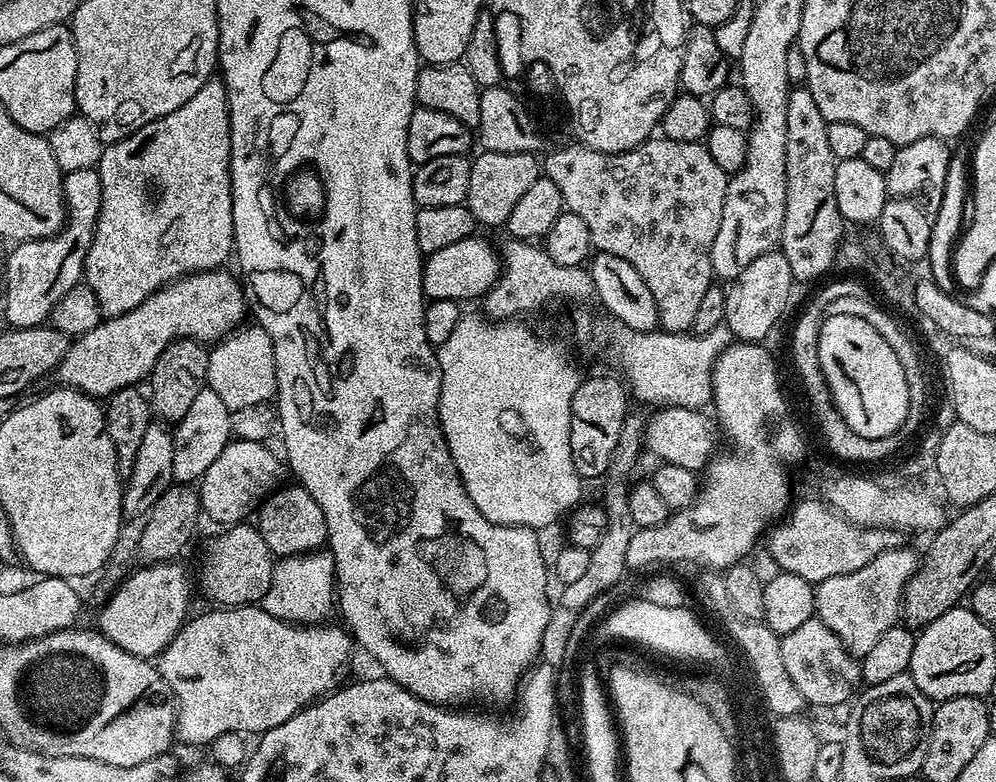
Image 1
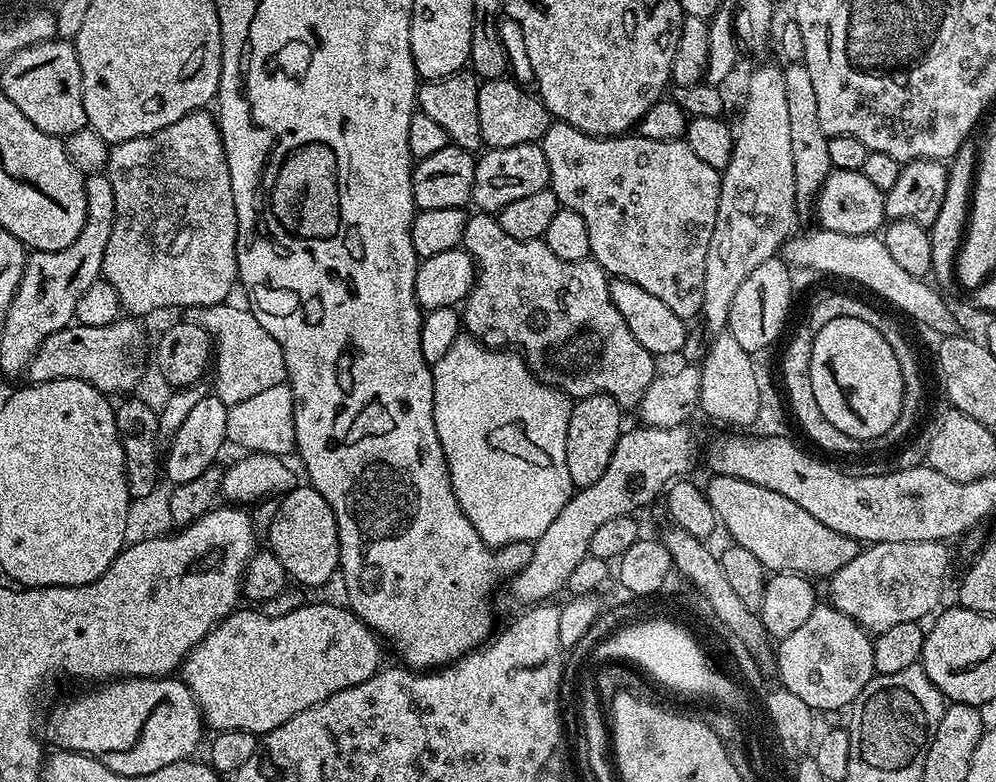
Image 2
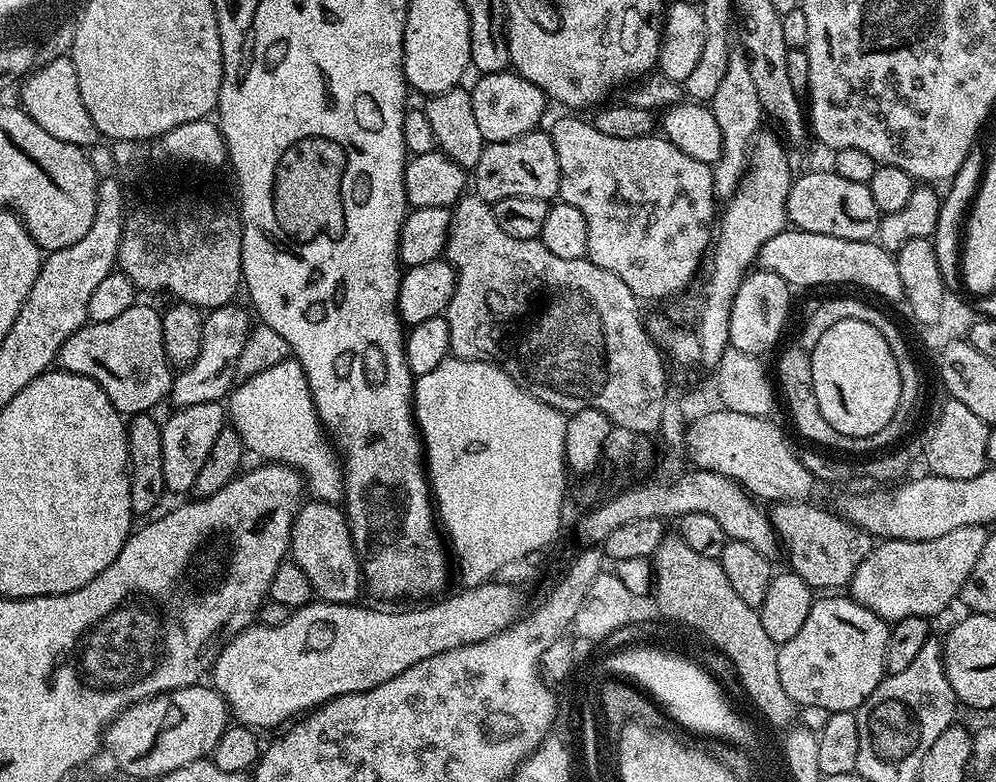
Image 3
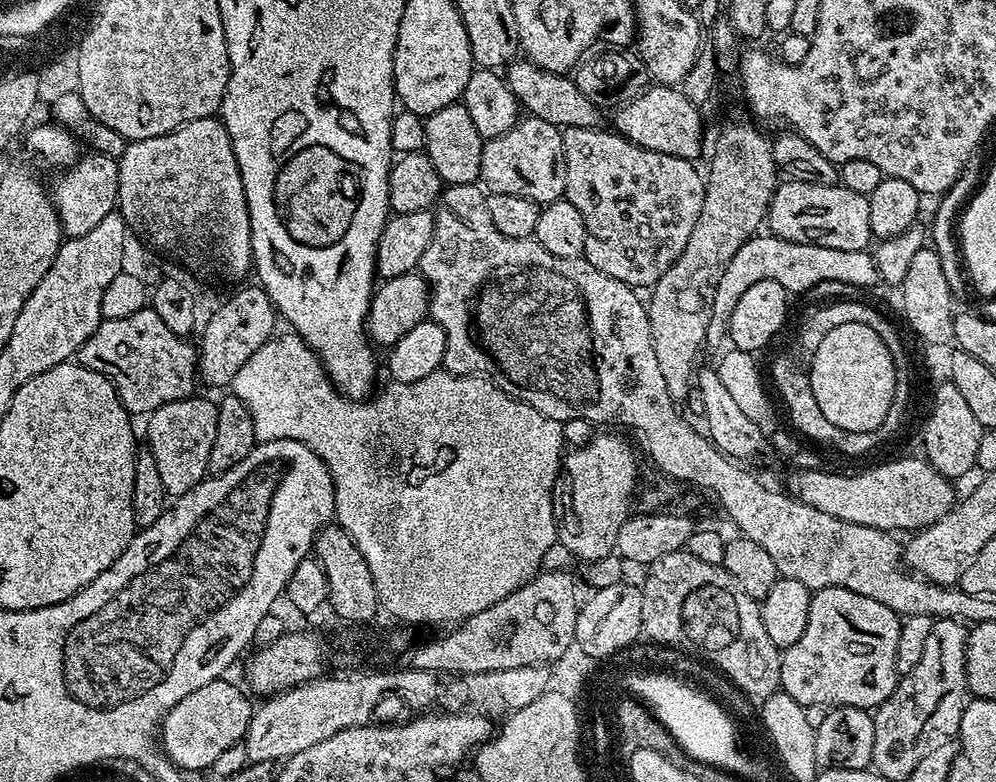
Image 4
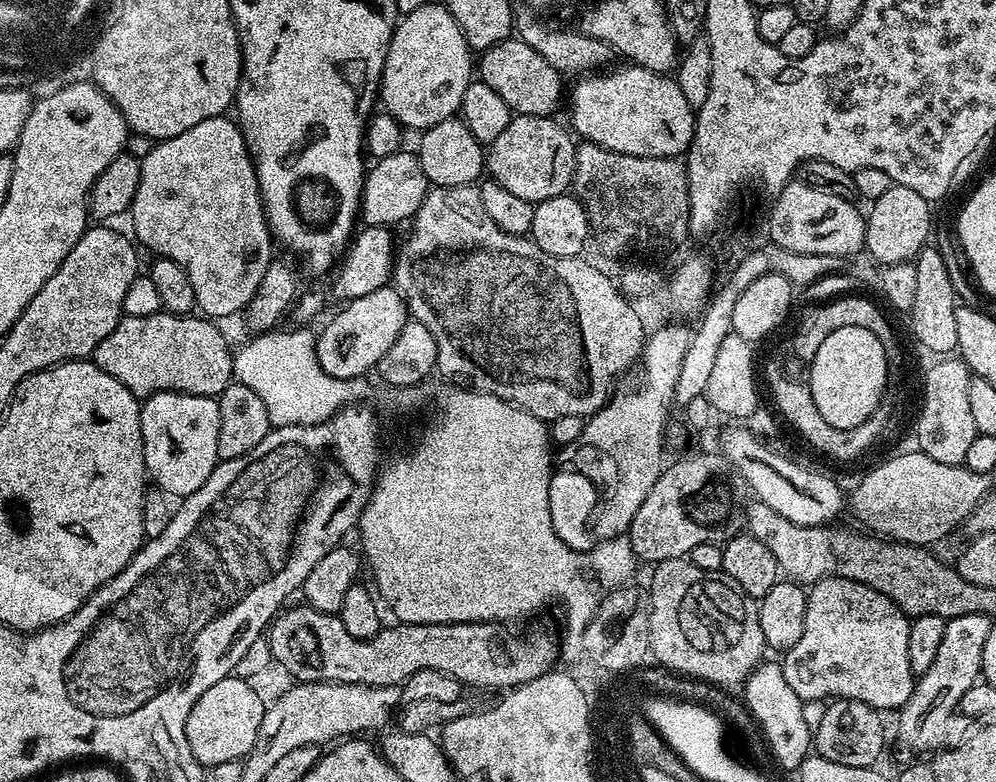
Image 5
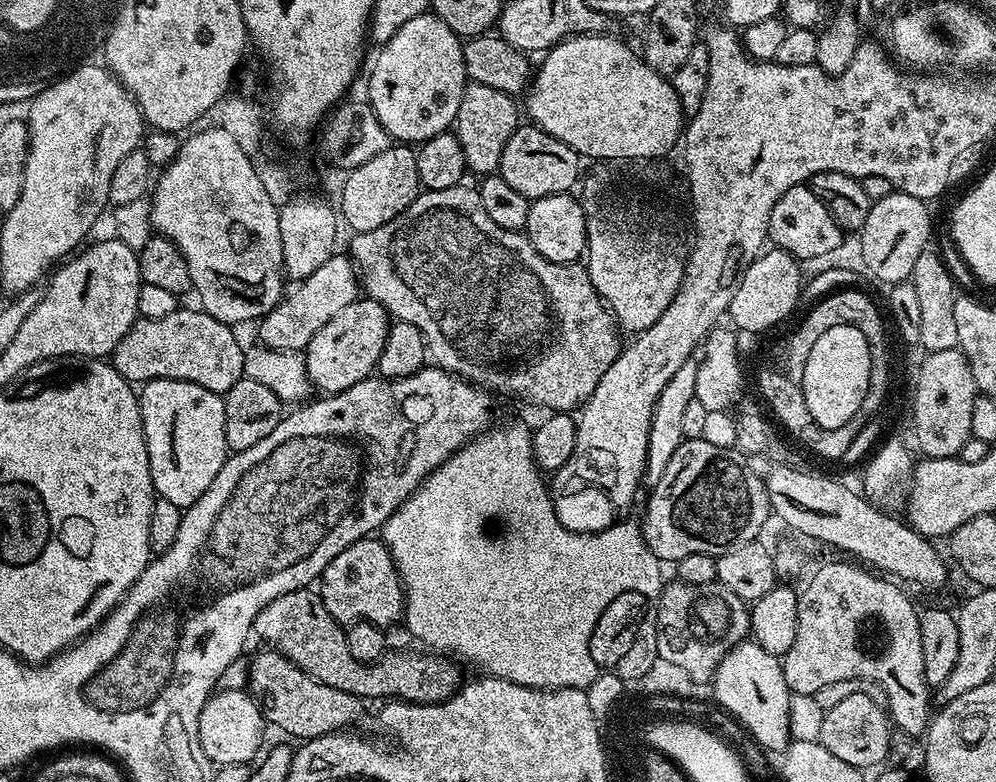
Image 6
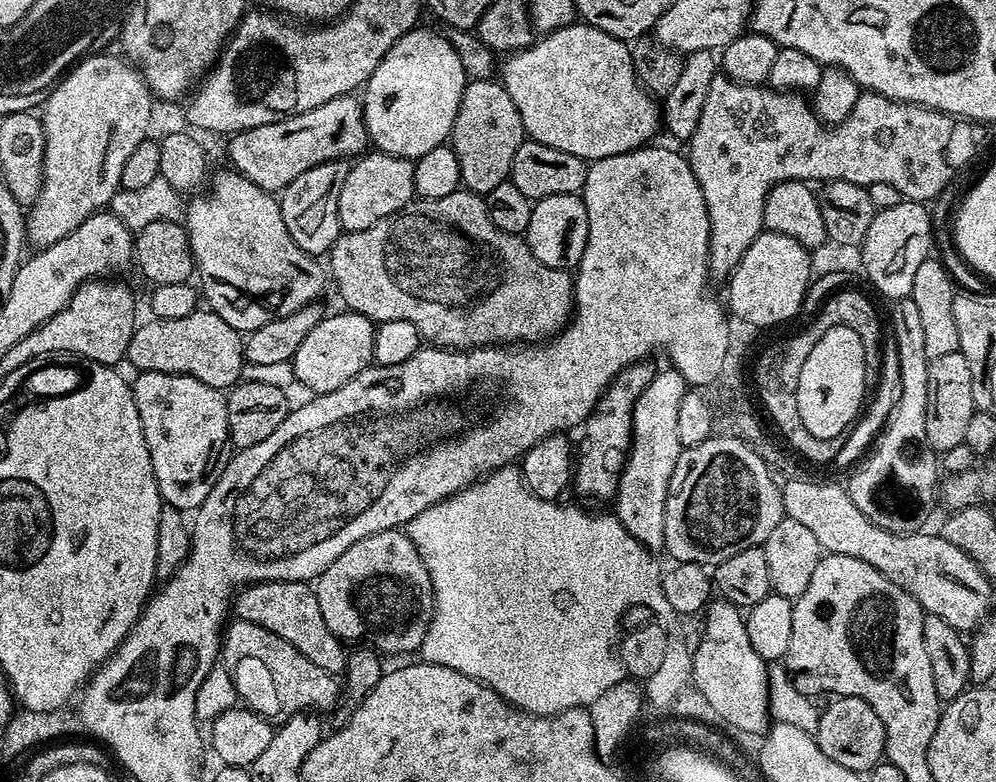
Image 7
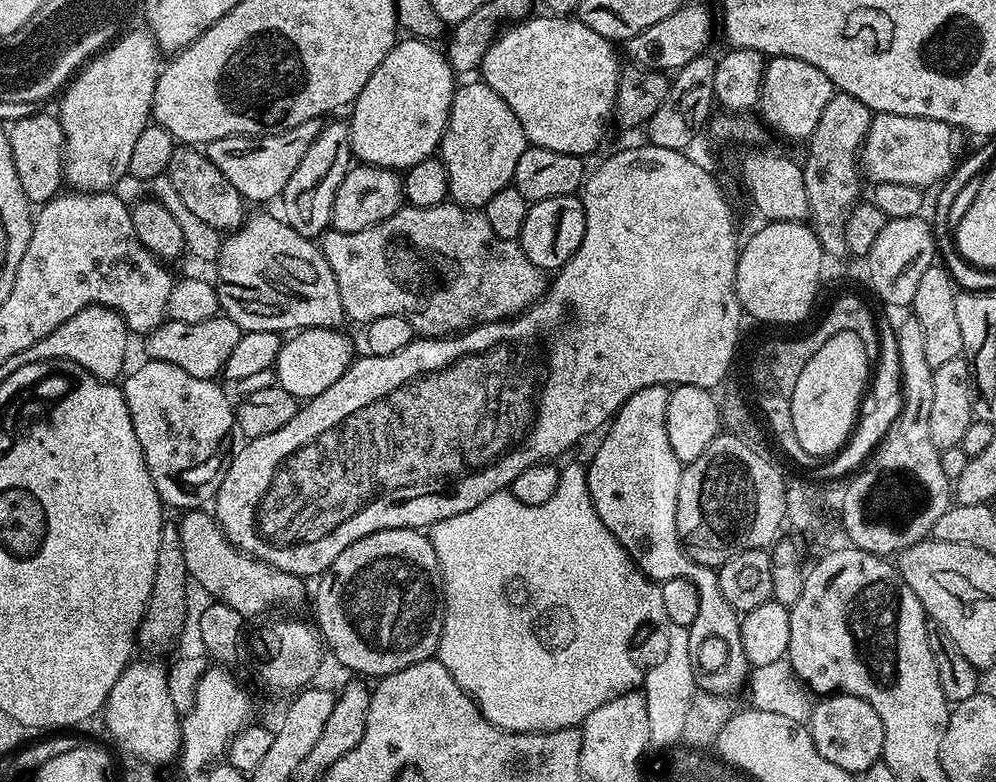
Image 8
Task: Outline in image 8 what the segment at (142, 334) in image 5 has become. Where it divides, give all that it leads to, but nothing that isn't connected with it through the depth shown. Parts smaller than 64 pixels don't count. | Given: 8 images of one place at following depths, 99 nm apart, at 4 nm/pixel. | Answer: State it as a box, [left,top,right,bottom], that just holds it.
[144,314,242,380]

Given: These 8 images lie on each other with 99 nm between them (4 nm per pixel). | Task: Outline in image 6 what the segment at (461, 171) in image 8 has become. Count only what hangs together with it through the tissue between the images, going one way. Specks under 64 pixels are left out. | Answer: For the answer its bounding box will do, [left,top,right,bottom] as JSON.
[454,82,522,174]

